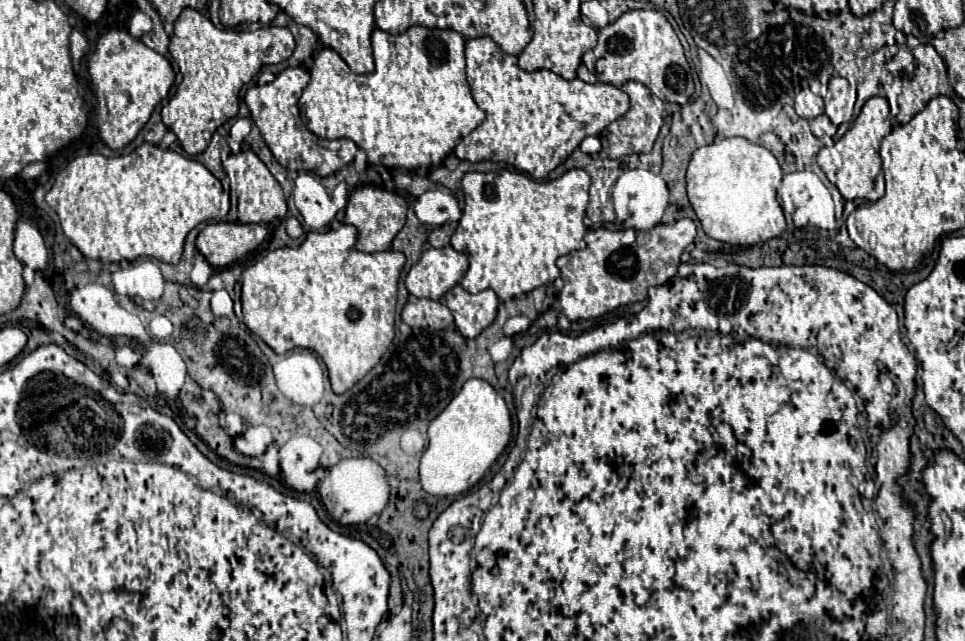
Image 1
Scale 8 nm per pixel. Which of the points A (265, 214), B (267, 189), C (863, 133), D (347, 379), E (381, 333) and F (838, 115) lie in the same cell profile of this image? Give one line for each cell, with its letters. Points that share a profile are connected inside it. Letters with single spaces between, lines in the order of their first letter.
A B
C
D E
F

